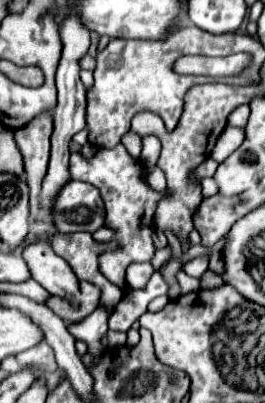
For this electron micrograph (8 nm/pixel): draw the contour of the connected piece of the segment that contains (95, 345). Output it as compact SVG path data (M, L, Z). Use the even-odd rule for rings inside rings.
M98 307L94 313L90 313L84 321L68 325L68 331L74 335L74 339L84 341L88 345L88 355L98 361L98 355L106 351L106 345L102 345L102 337L108 331L108 317L112 309Z

